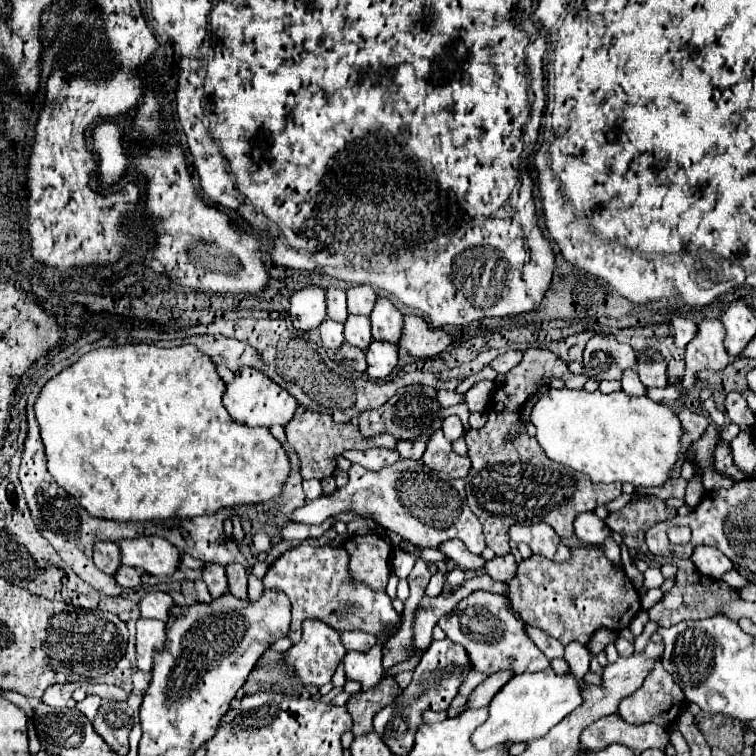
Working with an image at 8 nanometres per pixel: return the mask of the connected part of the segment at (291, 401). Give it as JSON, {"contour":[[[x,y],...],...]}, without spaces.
{"contour":[[[246,367],[246,369],[240,369],[236,373],[234,381],[226,385],[224,407],[228,409],[230,417],[240,425],[246,425],[246,427],[272,427],[274,423],[276,425],[286,425],[290,421],[290,417],[294,417],[294,411],[296,411],[298,403],[286,389],[282,389],[280,385],[270,381],[264,373]]]}

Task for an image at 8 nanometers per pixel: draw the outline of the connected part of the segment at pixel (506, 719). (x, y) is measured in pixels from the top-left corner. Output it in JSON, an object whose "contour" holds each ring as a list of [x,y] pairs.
{"contour":[[[550,671],[514,675],[490,701],[488,719],[472,733],[470,741],[476,749],[488,749],[506,743],[530,743],[544,737],[556,723],[560,723],[572,709],[582,703],[578,681],[572,673],[556,675]]]}

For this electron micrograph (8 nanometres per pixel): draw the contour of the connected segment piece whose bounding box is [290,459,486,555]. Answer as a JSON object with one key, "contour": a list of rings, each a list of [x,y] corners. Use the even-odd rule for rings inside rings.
{"contour":[[[398,461],[382,471],[368,471],[362,465],[352,465],[350,481],[346,487],[336,489],[332,497],[322,495],[316,501],[308,501],[302,509],[290,513],[290,519],[296,523],[310,523],[320,525],[330,515],[340,515],[342,511],[352,511],[360,515],[372,515],[378,525],[388,531],[398,533],[402,539],[438,549],[448,539],[462,539],[464,545],[474,553],[482,555],[484,551],[484,537],[480,529],[478,517],[466,505],[464,493],[464,479],[442,479],[440,473],[420,467],[420,461]]]}

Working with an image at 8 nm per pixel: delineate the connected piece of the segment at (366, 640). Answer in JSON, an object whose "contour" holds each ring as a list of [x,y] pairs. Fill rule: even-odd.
{"contour":[[[350,631],[350,633],[342,633],[340,635],[342,645],[346,649],[354,649],[354,651],[368,651],[372,645],[377,643],[377,638],[369,633],[358,633],[358,631]]]}

